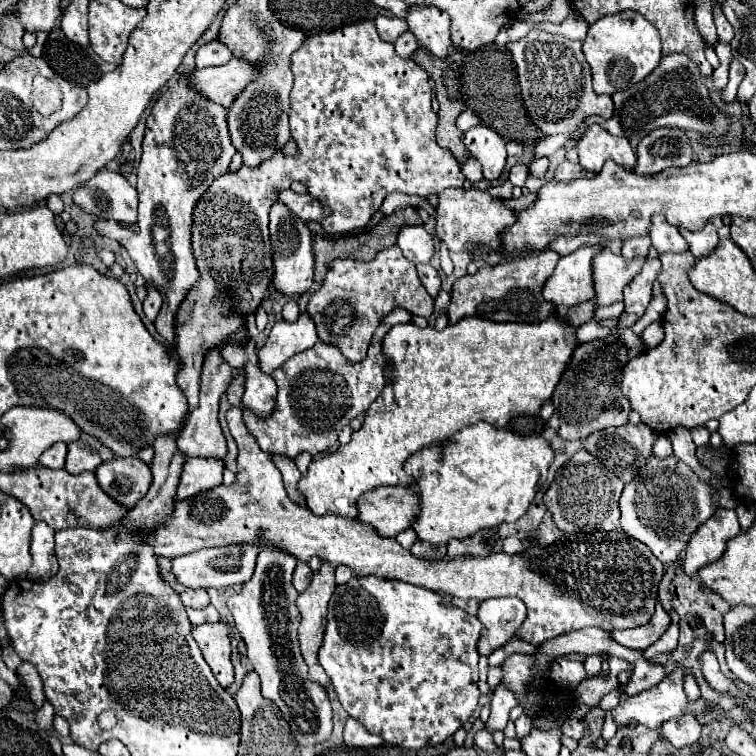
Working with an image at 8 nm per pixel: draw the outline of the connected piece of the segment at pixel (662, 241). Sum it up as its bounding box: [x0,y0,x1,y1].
[650,216,686,254]

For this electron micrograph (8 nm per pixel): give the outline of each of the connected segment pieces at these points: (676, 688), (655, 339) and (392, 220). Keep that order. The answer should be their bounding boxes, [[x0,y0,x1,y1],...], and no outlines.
[[610,664,712,730],[642,322,662,350],[314,206,422,282]]

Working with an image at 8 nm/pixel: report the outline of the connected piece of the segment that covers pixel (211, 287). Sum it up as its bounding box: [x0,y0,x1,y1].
[176,20,466,410]

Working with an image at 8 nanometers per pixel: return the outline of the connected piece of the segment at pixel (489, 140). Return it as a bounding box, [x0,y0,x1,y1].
[464,126,506,182]

